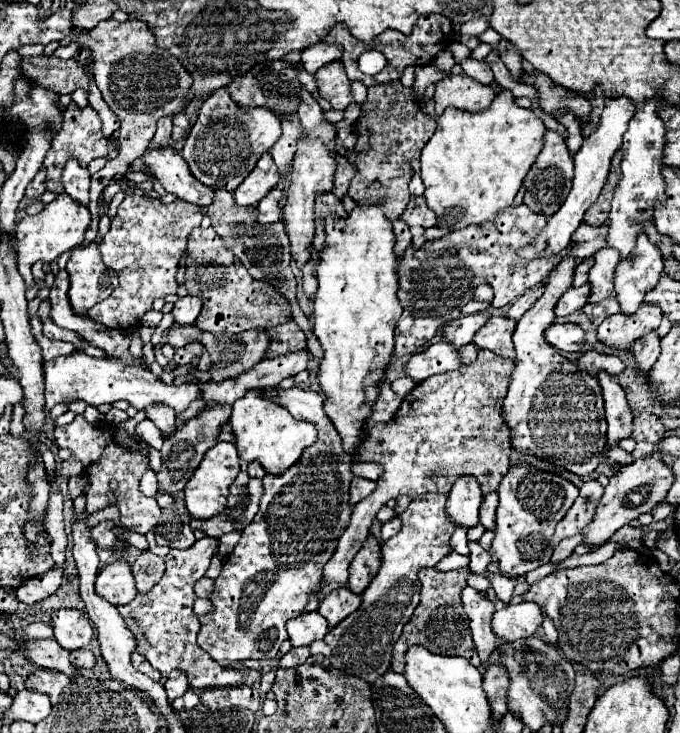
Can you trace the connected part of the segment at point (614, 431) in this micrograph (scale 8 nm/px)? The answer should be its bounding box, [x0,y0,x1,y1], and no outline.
[597,373,633,445]

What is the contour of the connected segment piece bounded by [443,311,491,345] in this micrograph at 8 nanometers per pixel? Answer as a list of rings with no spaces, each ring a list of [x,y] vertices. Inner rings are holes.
[[[479,311],[479,313],[467,315],[467,317],[459,317],[447,325],[443,337],[447,341],[455,341],[455,345],[467,345],[473,341],[479,327],[483,327],[487,323],[487,319],[491,319],[491,313],[487,313],[487,311]]]

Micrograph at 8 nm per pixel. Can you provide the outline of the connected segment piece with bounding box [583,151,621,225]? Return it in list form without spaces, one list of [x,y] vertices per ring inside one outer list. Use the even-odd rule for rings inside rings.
[[[617,151],[613,155],[613,161],[611,161],[611,173],[609,173],[609,179],[599,195],[599,199],[585,211],[585,223],[589,225],[603,225],[607,221],[607,213],[609,213],[609,205],[611,205],[611,197],[613,197],[613,191],[617,187],[617,181],[619,181],[619,163],[621,163],[621,151]]]

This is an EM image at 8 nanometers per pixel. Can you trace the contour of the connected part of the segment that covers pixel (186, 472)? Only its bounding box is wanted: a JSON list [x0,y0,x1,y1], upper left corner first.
[157,405,231,495]

